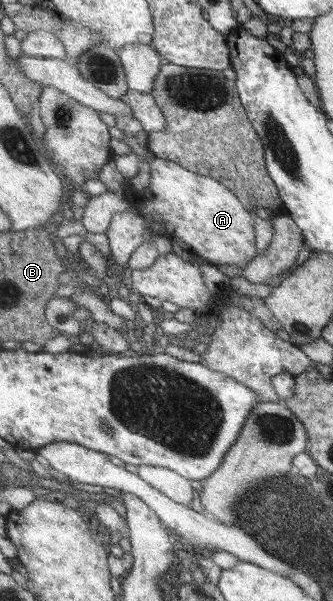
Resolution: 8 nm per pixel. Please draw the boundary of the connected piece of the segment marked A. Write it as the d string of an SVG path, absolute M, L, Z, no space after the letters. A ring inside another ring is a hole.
M154 157L150 166L151 186L145 191L131 189L131 193L126 193L131 207L123 213L116 213L105 233L109 241L110 259L123 273L130 272L128 264L133 253L145 242L153 242L153 234L181 240L195 255L211 264L245 269L258 257L255 217L228 186L165 159ZM156 214L162 217L160 222L154 220Z

